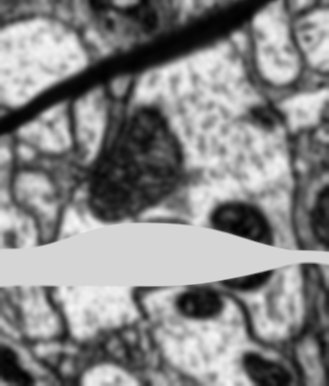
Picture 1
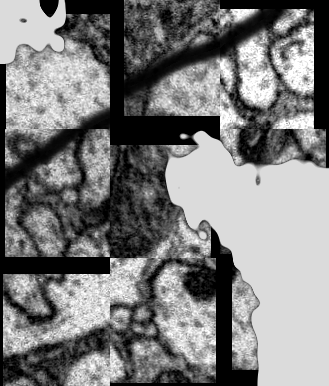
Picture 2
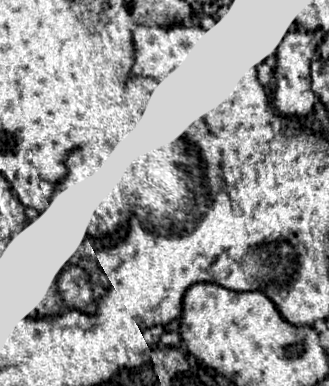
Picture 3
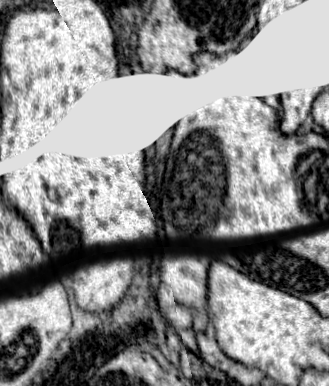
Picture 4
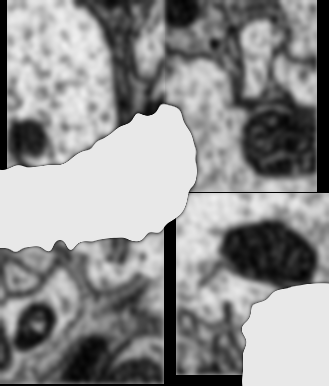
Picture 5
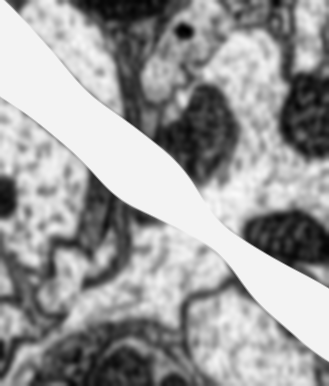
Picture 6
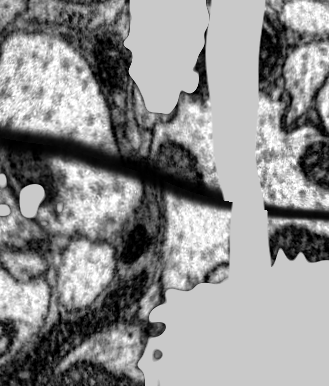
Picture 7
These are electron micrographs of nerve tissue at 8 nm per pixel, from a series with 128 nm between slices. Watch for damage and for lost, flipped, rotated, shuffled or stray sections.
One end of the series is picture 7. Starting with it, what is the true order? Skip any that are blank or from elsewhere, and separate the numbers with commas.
7, 4, 5, 6, 3, 2, 1

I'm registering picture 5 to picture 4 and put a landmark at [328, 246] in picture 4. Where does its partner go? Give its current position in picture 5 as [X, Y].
[318, 218]

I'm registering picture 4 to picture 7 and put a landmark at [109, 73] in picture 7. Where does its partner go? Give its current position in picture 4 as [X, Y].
[119, 8]

